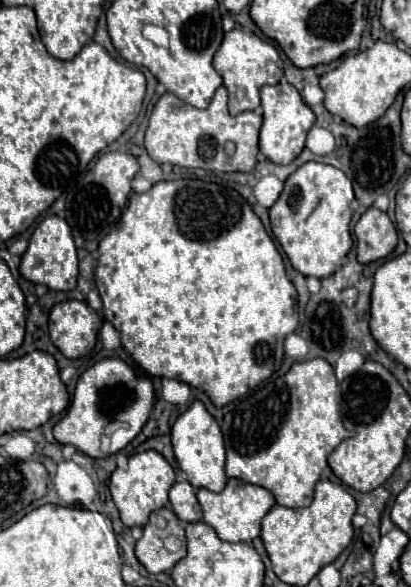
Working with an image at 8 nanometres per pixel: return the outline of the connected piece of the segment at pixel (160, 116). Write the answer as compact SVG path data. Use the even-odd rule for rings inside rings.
M218 87L212 103L206 109L196 109L180 101L174 93L164 93L152 109L148 119L148 129L144 137L144 147L156 163L170 163L178 167L202 167L210 171L252 171L258 155L258 133L262 125L262 115L254 111L244 111L240 115L228 113L228 93L226 87ZM224 143L236 143L236 153L230 157L224 153Z

